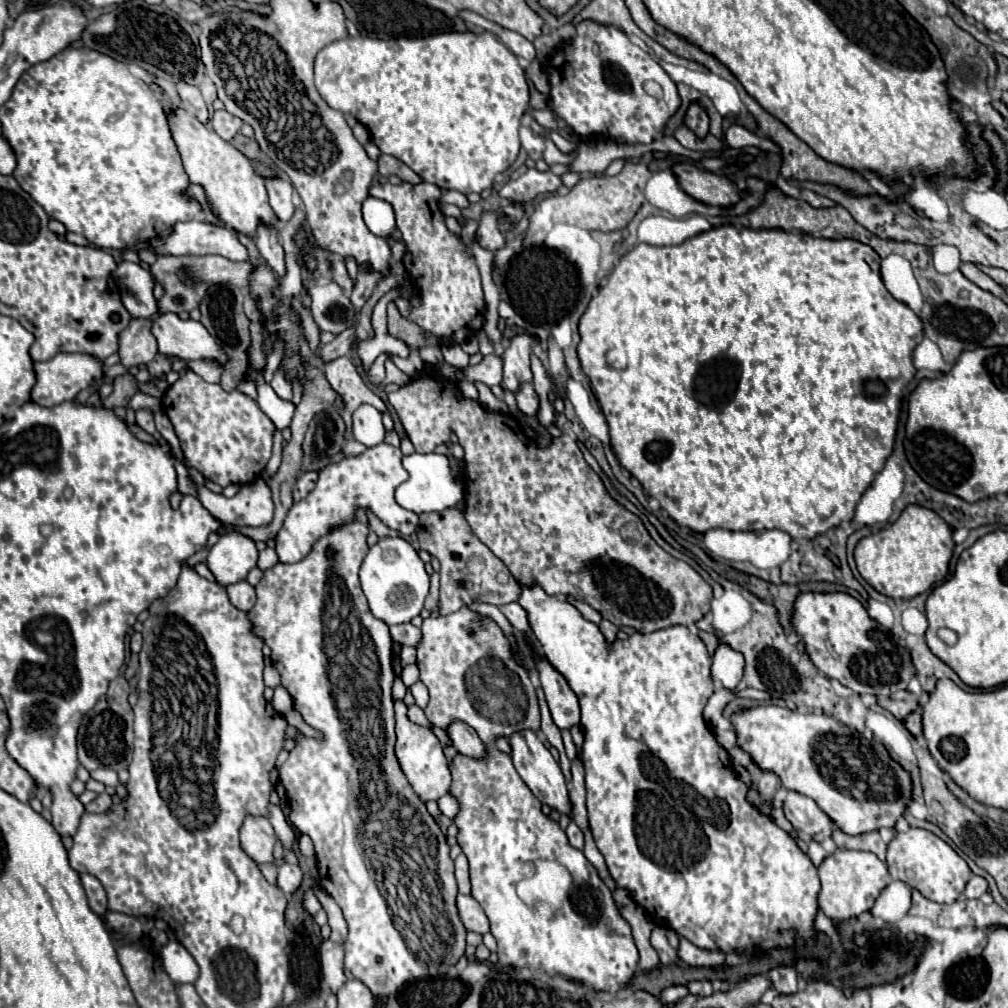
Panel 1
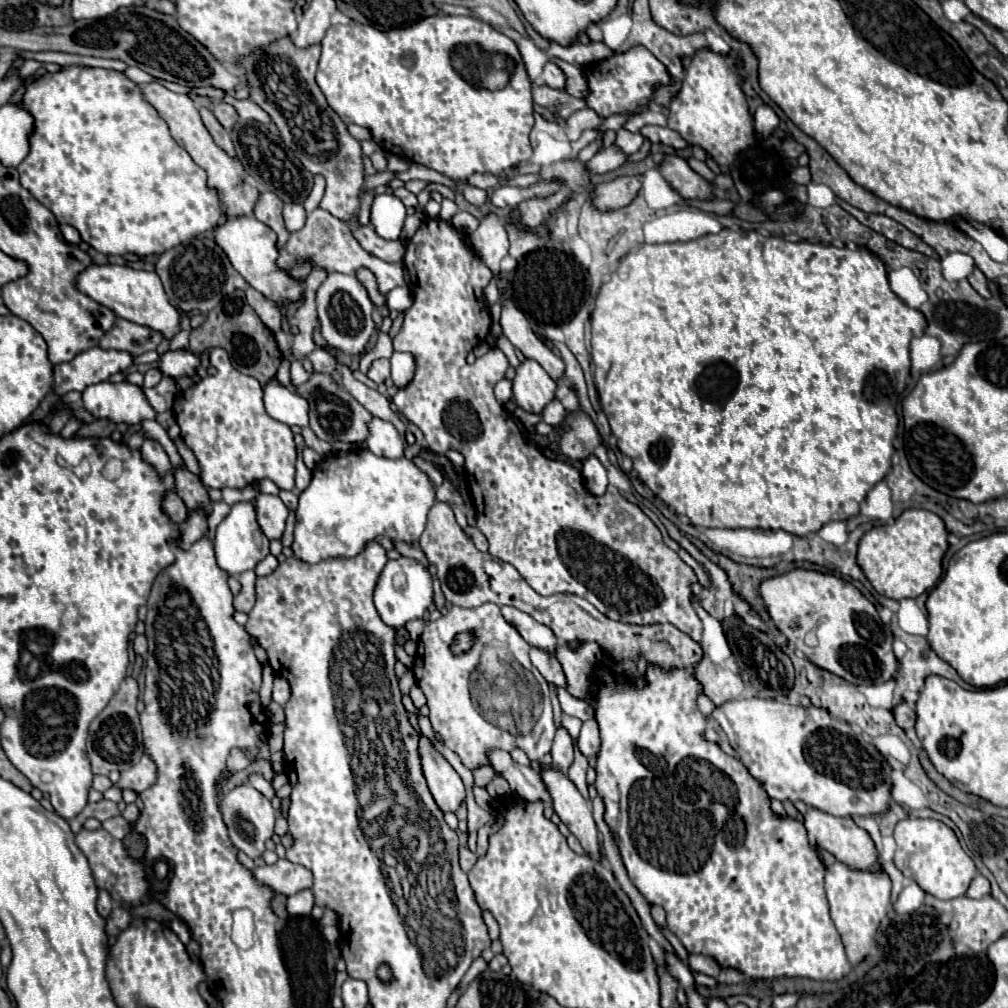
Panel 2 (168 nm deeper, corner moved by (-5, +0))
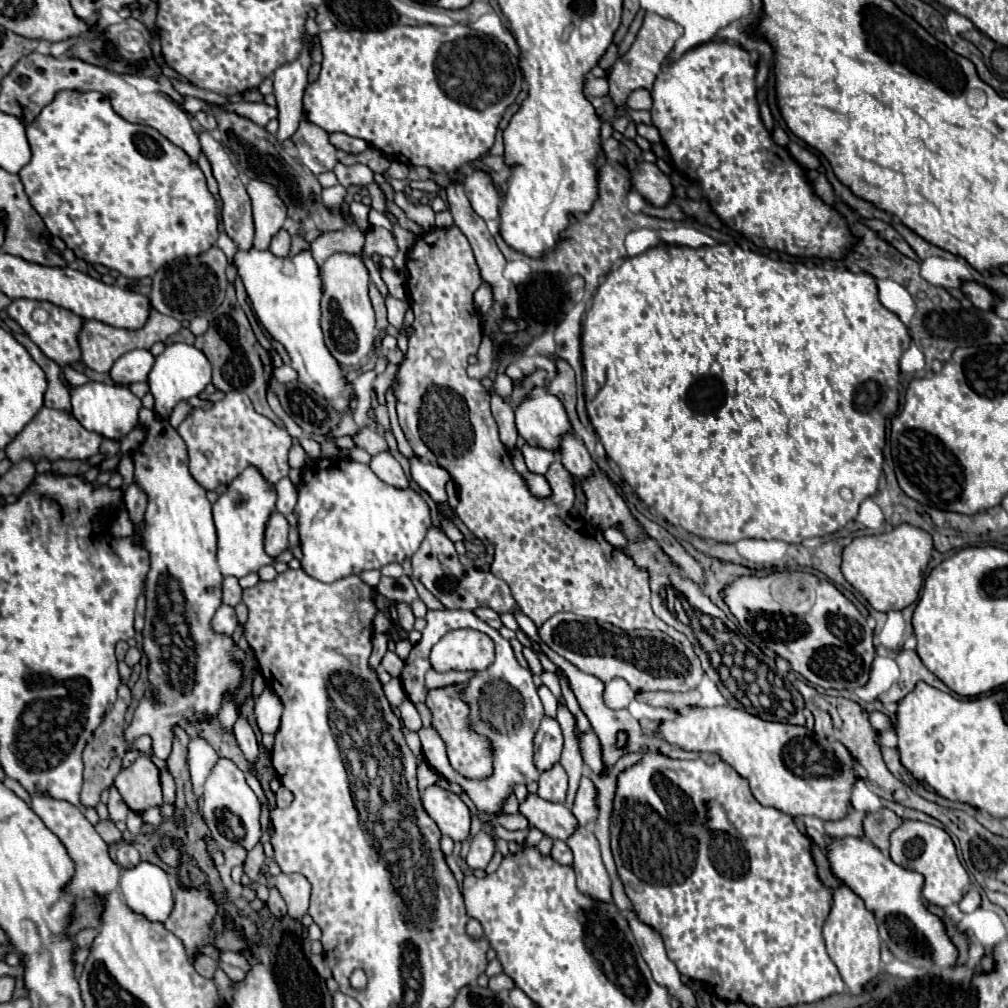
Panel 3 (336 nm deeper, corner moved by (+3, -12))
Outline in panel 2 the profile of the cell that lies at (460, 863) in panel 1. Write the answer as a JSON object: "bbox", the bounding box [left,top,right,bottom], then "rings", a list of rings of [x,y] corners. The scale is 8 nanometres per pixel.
{"bbox":[460,846,478,872],"rings":[[[460,846],[460,866],[464,872],[468,872],[476,864],[476,860],[478,856],[474,852],[470,852],[466,846]]]}

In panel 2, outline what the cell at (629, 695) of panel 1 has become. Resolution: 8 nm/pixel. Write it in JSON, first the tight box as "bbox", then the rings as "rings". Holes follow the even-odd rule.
{"bbox":[596,668,852,982],"rings":[[[602,668],[596,672],[596,678],[602,684],[596,692],[596,700],[598,700],[596,720],[600,724],[600,738],[602,738],[602,748],[596,760],[596,776],[598,776],[596,790],[604,798],[604,804],[606,804],[604,818],[616,838],[616,844],[620,848],[620,854],[632,884],[640,890],[640,894],[646,898],[648,904],[656,904],[664,908],[666,928],[686,946],[690,954],[712,956],[722,968],[736,968],[752,980],[770,982],[774,978],[800,978],[800,976],[822,980],[822,982],[842,980],[852,970],[852,966],[844,956],[844,944],[840,940],[840,934],[836,932],[836,928],[832,928],[832,918],[828,916],[828,902],[824,896],[824,864],[820,862],[816,850],[810,846],[804,824],[788,816],[778,818],[770,808],[770,798],[766,790],[762,788],[760,782],[756,782],[750,776],[746,766],[734,756],[728,756],[726,752],[722,752],[716,742],[706,742],[702,738],[702,732],[706,728],[706,718],[696,708],[696,696],[702,692],[702,686],[692,676],[692,672],[660,672],[660,668],[648,668],[646,670],[648,686],[642,690],[632,688],[630,682],[618,680],[614,674],[608,674]],[[630,788],[632,788],[632,824],[630,824]]]}

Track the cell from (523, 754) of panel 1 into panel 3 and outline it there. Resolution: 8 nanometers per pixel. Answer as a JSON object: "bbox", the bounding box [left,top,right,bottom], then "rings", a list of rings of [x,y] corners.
{"bbox":[566,824,610,902],"rings":[[[578,824],[576,832],[568,836],[566,844],[574,854],[574,872],[578,878],[578,888],[596,900],[610,902],[610,878],[604,868],[596,836],[588,828]]]}

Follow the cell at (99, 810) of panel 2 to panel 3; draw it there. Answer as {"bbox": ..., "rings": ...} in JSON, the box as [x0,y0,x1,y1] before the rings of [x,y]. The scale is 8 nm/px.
{"bbox":[94,820,122,844],"rings":[[[100,820],[94,828],[96,828],[96,832],[104,838],[106,844],[112,844],[112,842],[120,842],[120,840],[122,840],[122,834],[120,834],[120,830],[114,826],[112,820]]]}

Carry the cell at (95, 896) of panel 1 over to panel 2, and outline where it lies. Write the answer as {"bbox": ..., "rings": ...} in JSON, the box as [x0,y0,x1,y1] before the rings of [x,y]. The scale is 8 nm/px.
{"bbox":[98,890,112,918],"rings":[[[100,890],[100,894],[98,894],[98,912],[102,918],[108,918],[112,912],[112,898],[104,890]]]}

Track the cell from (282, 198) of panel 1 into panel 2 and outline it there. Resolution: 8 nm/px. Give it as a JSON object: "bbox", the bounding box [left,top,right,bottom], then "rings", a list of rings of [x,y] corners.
{"bbox":[284,204,306,234],"rings":[[[286,204],[284,206],[284,226],[286,230],[292,234],[292,232],[298,232],[306,222],[306,212],[300,204]]]}

